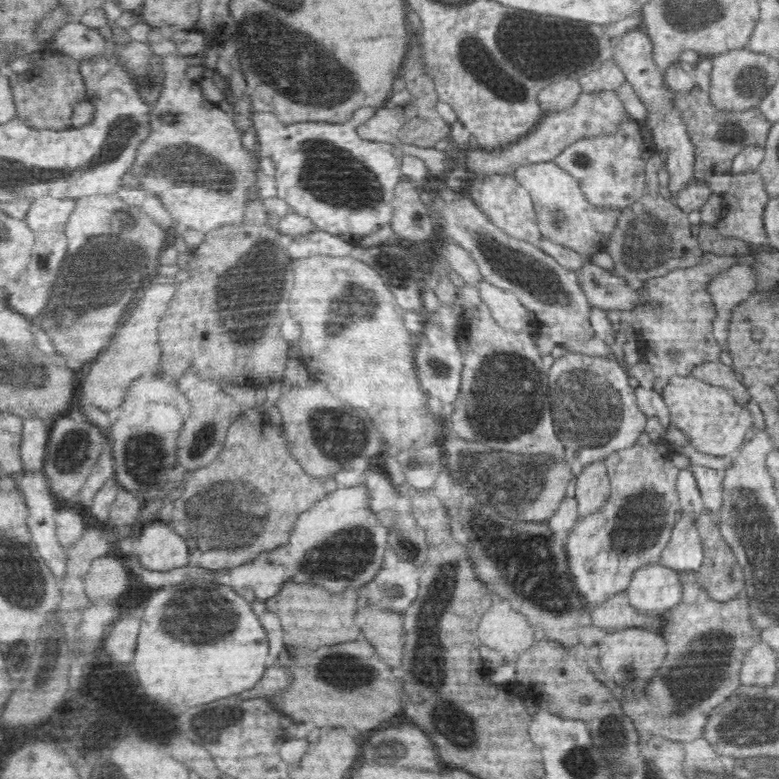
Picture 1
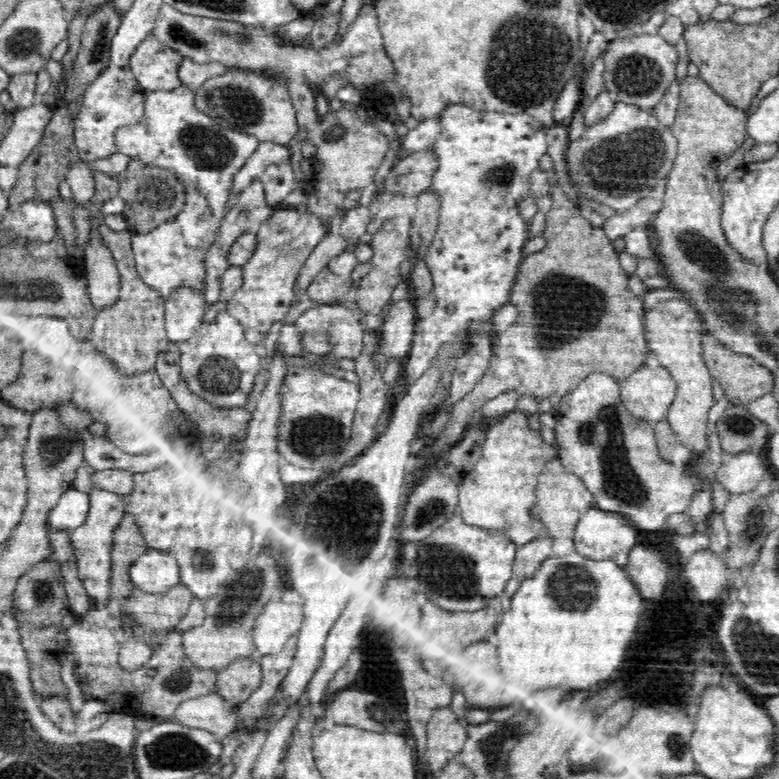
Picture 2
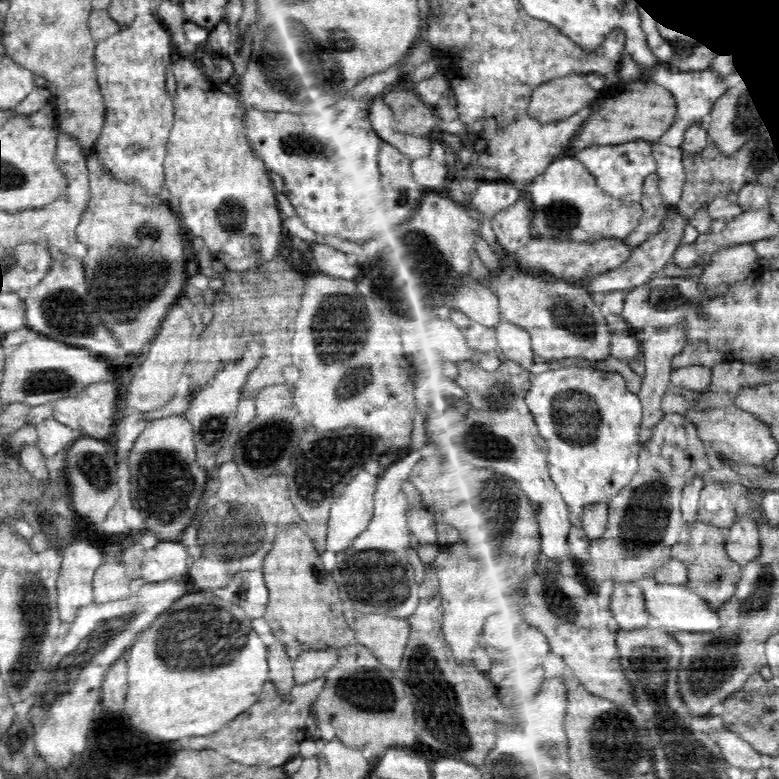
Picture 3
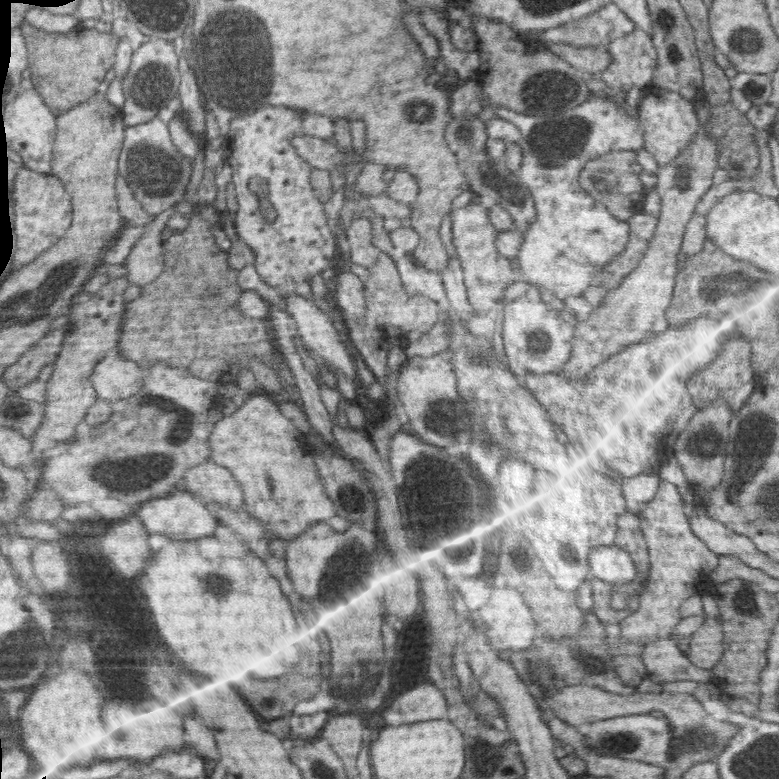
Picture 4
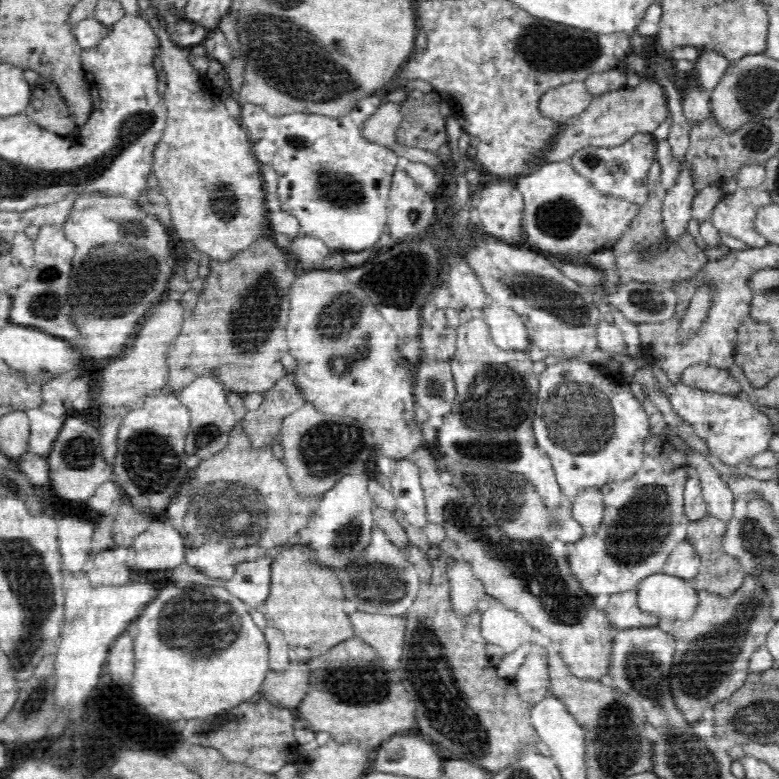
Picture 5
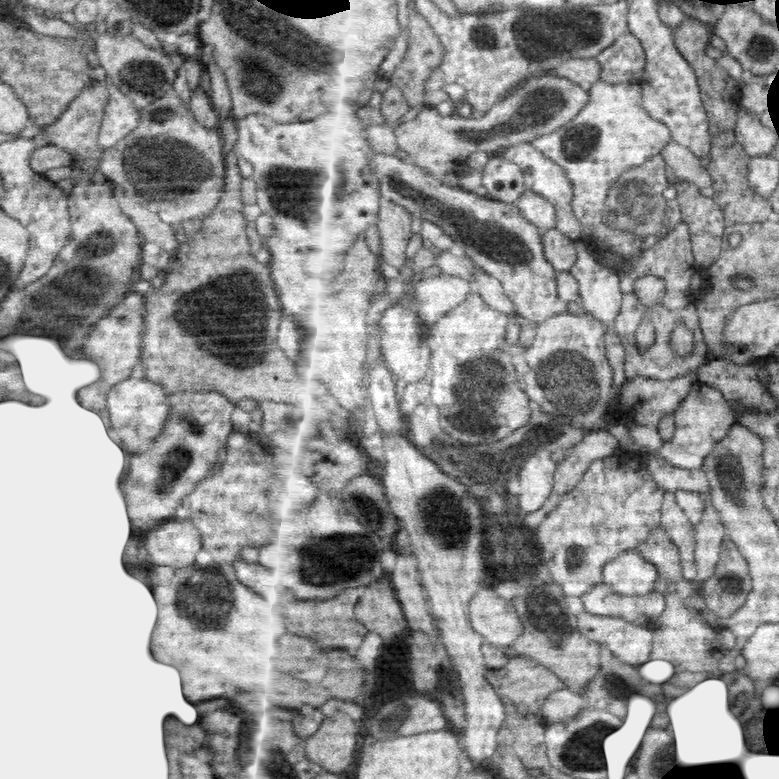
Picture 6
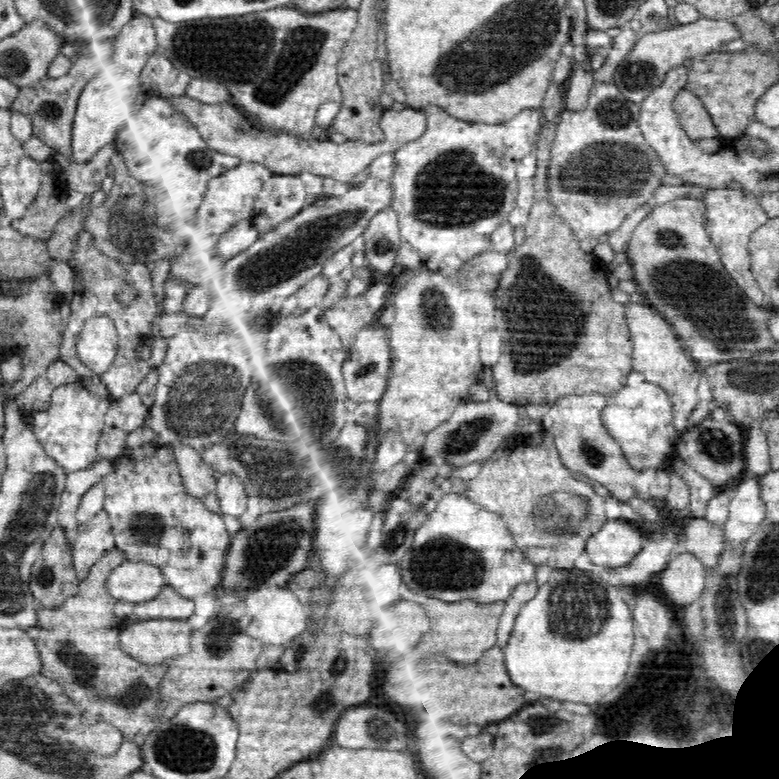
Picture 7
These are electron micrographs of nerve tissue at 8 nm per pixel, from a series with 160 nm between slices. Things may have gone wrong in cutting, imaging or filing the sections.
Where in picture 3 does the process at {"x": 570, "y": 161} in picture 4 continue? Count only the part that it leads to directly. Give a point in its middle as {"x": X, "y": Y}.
{"x": 620, "y": 170}

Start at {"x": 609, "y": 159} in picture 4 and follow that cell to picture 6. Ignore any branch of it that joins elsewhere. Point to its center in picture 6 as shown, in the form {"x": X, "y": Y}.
{"x": 636, "y": 203}

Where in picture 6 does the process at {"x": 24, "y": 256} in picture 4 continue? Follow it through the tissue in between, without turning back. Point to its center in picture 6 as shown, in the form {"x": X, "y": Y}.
{"x": 27, "y": 195}

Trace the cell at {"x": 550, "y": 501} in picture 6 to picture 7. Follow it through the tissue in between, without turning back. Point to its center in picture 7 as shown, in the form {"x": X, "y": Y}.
{"x": 197, "y": 479}

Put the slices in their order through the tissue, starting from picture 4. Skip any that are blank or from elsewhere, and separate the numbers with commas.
4, 2, 6, 7, 1, 5, 3

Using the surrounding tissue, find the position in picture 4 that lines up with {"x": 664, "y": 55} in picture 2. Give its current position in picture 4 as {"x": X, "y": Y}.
{"x": 131, "y": 66}

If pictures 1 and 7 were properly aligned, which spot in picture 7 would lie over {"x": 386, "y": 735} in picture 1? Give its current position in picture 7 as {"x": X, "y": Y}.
{"x": 383, "y": 729}

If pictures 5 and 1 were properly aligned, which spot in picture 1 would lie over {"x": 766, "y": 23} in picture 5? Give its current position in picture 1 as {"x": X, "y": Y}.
{"x": 758, "y": 26}

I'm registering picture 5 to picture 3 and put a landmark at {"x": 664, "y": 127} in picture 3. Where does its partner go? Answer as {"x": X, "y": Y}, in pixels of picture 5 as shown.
{"x": 664, "y": 126}

